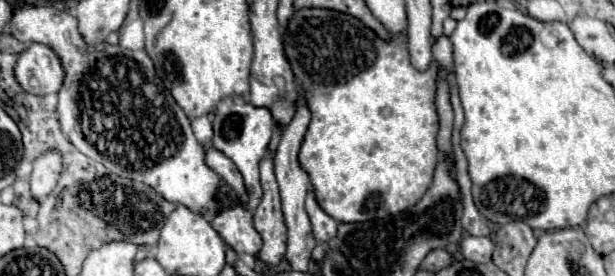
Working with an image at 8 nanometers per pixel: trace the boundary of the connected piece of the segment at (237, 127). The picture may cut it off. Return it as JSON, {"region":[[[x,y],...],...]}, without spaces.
{"region":[[[240,103],[234,111],[216,113],[212,125],[214,125],[212,145],[214,145],[214,149],[218,149],[226,157],[230,157],[236,163],[236,167],[240,169],[244,183],[246,183],[246,189],[250,193],[248,209],[254,211],[258,207],[260,195],[262,195],[260,179],[258,179],[258,163],[264,157],[268,143],[270,143],[270,137],[272,137],[272,127],[274,127],[272,113],[266,107],[254,107],[252,103]]]}

